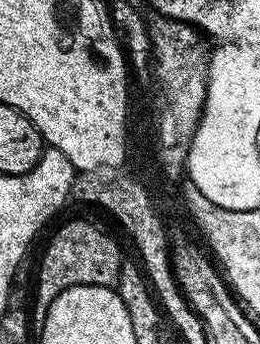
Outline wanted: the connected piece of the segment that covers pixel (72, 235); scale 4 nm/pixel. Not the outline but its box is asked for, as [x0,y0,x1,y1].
[29,222,125,324]

